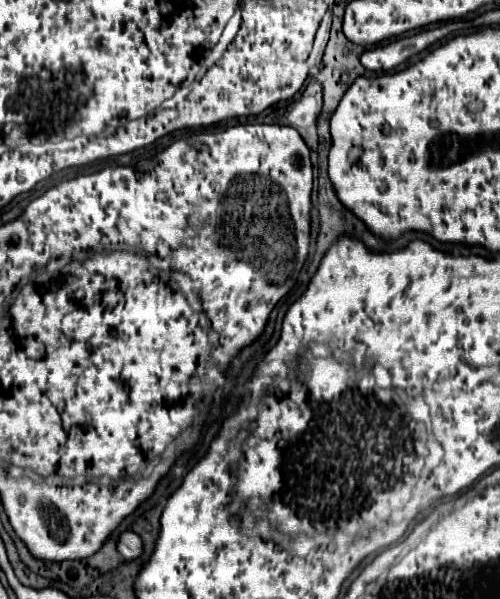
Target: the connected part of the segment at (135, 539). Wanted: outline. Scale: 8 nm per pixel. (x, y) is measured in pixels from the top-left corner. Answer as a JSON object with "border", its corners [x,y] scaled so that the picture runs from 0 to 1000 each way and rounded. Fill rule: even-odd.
{"border":[[[264,886],[244,890],[236,900],[236,920],[252,937],[268,937],[284,927],[284,900]]]}

